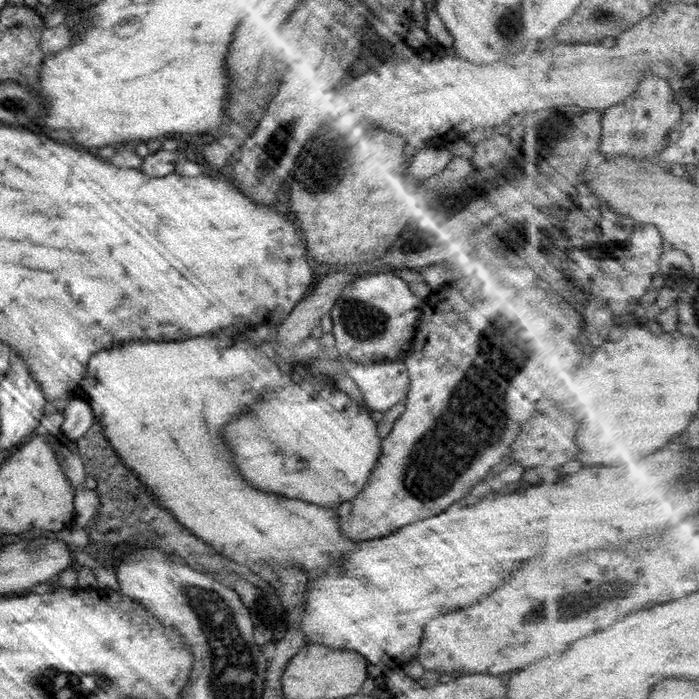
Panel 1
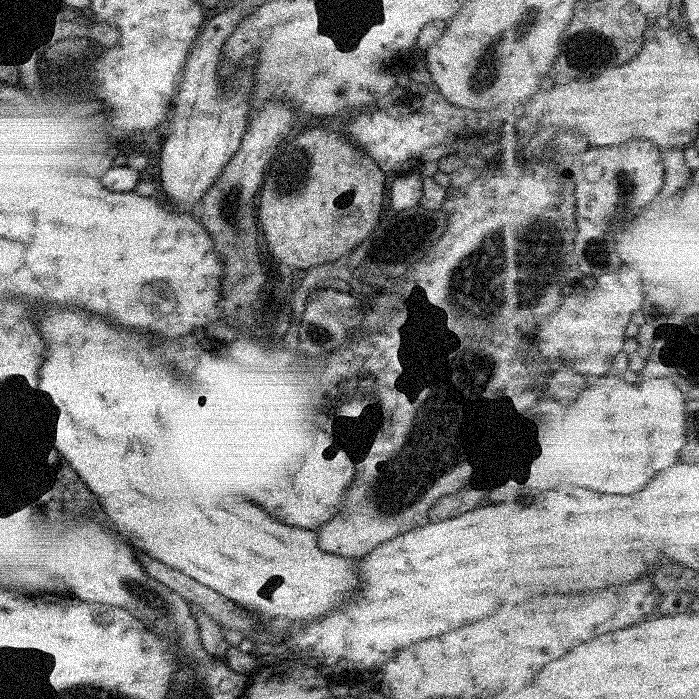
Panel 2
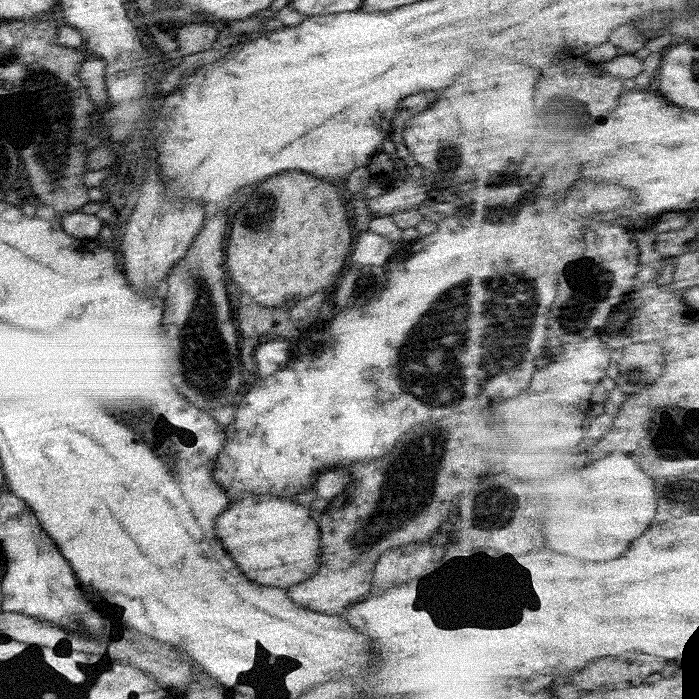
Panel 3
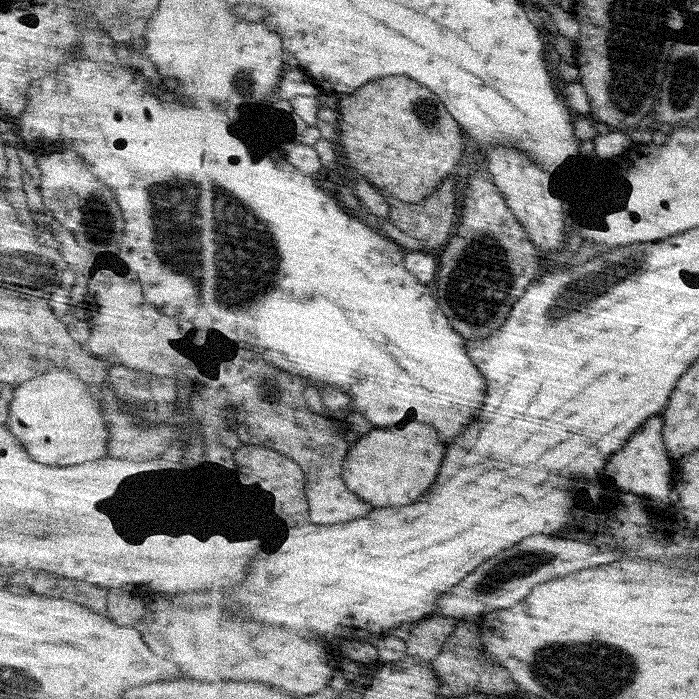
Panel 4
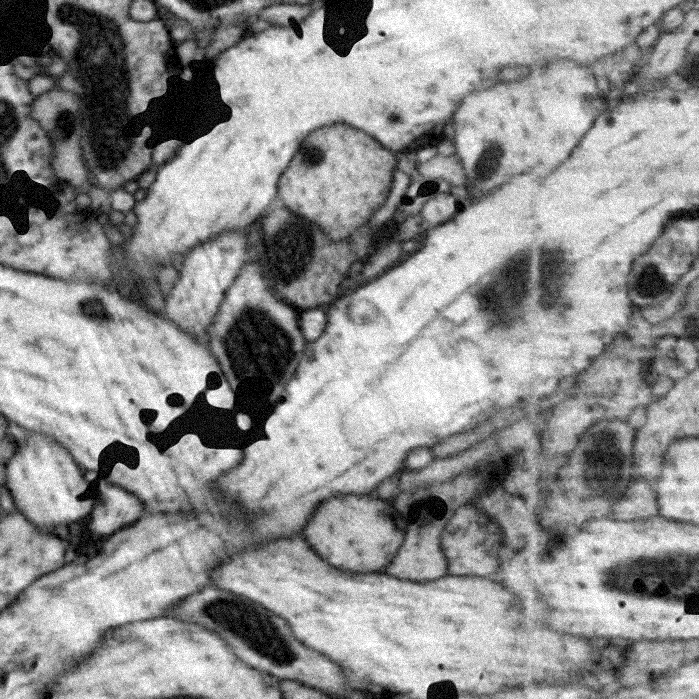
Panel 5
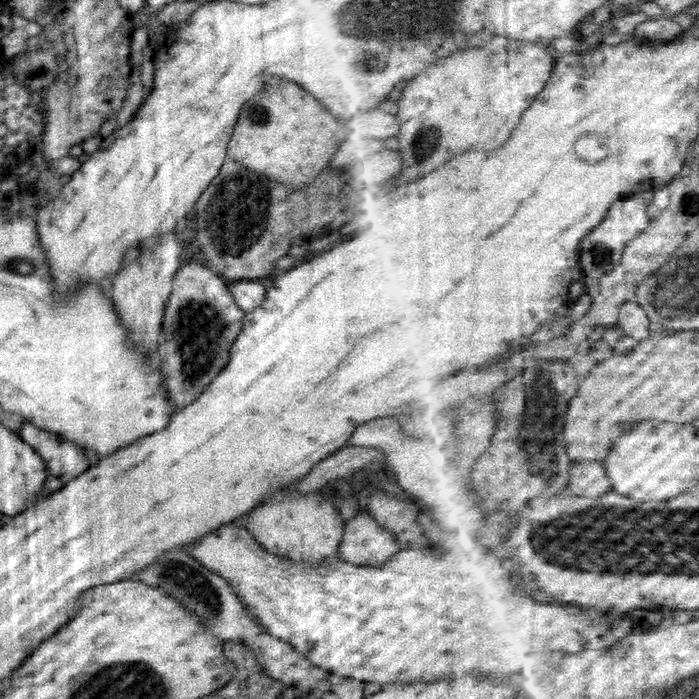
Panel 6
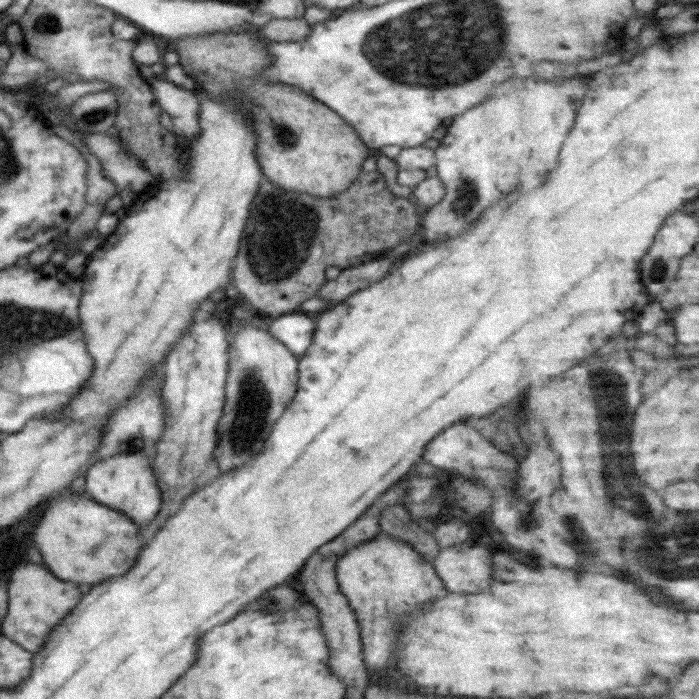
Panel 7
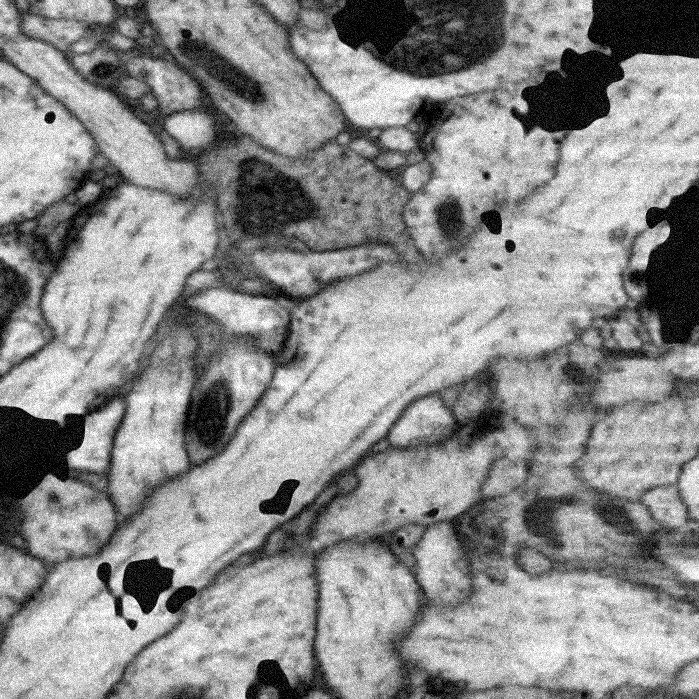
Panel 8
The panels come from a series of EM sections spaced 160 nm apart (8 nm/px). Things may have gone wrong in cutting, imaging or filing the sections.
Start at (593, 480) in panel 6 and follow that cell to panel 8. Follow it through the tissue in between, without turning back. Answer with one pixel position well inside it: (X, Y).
(670, 511)

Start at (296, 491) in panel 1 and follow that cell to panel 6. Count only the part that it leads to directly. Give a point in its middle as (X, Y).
(306, 528)

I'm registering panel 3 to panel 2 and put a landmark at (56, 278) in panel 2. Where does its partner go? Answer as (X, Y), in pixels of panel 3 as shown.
(21, 320)

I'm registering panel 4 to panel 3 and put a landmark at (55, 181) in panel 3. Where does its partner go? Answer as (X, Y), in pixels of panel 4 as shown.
(629, 98)

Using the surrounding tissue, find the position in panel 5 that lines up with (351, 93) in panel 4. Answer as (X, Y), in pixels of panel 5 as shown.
(389, 149)

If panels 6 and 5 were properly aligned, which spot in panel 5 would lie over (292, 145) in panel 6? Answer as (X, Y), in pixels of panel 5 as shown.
(339, 174)

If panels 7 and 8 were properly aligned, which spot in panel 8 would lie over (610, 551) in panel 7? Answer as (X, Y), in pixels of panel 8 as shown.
(573, 546)

